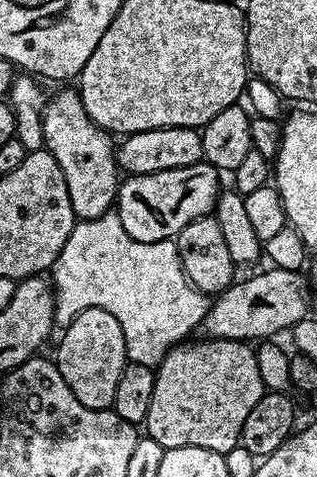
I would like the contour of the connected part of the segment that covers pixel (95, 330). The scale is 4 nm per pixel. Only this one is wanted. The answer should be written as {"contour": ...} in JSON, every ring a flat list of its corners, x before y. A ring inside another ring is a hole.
{"contour":[[100,307,80,311,70,325,61,330,58,350,52,354,52,360,58,366,64,383,89,409,109,409,116,399,116,387,120,384,120,375,128,364,124,347,124,331,116,323,116,315,108,315]]}

